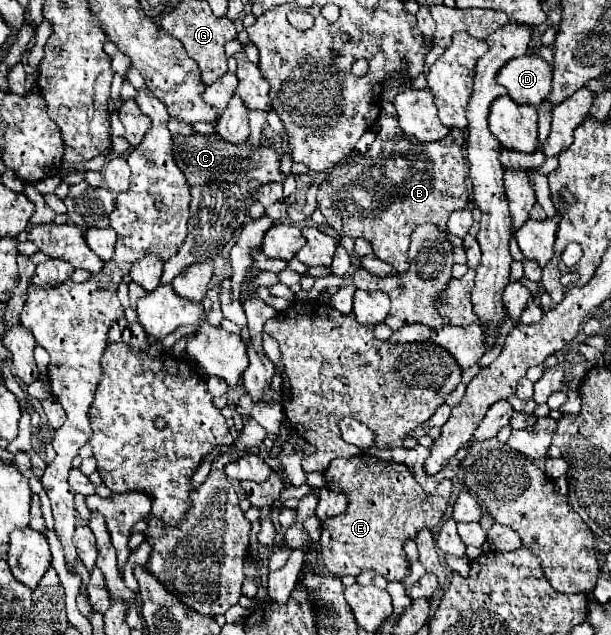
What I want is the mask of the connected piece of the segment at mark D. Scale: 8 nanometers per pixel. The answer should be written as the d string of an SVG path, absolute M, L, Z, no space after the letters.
M526 54L504 64L498 70L496 82L508 90L516 104L538 106L552 88L552 66L536 54Z

